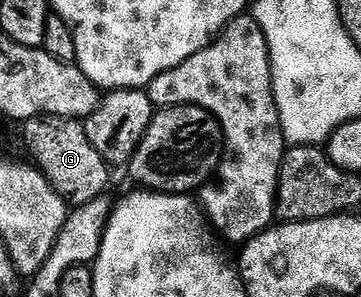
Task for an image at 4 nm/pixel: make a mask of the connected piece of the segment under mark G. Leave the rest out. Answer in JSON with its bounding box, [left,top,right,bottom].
[23,117,110,207]

